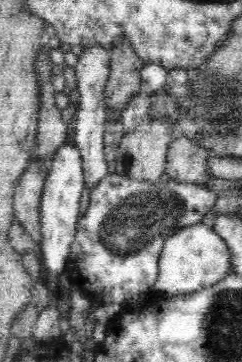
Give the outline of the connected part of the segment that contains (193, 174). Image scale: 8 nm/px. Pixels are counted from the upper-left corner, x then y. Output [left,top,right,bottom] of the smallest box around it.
[165,137,215,185]

